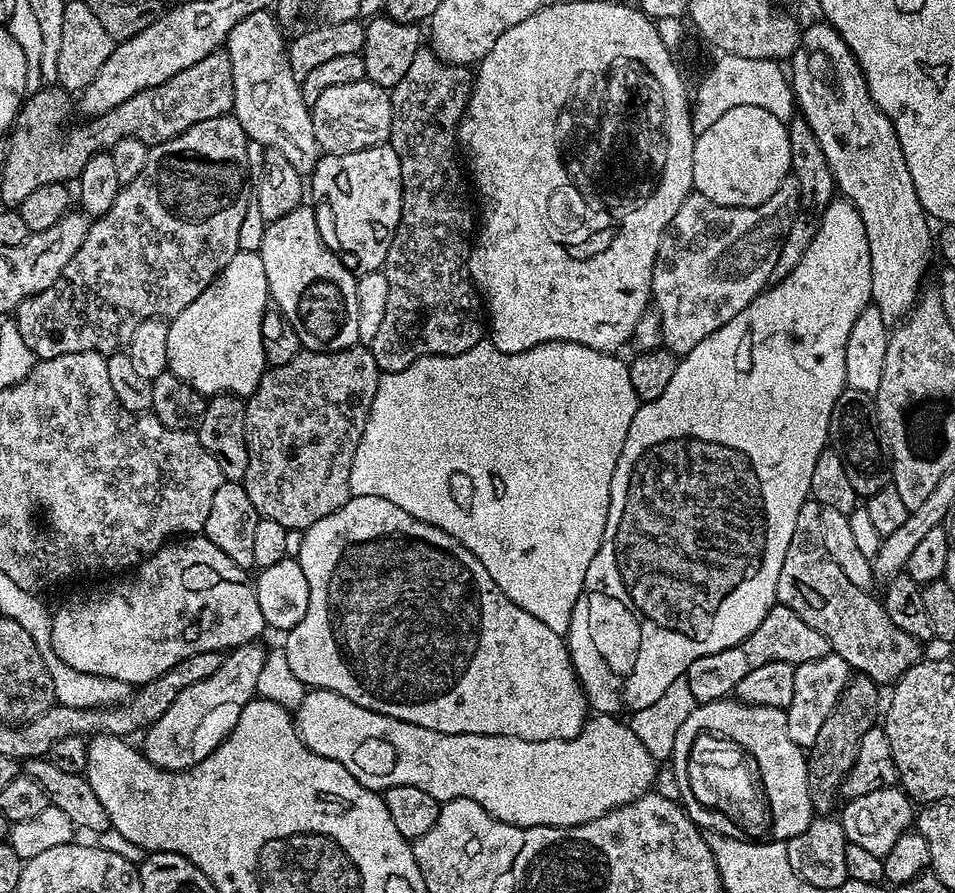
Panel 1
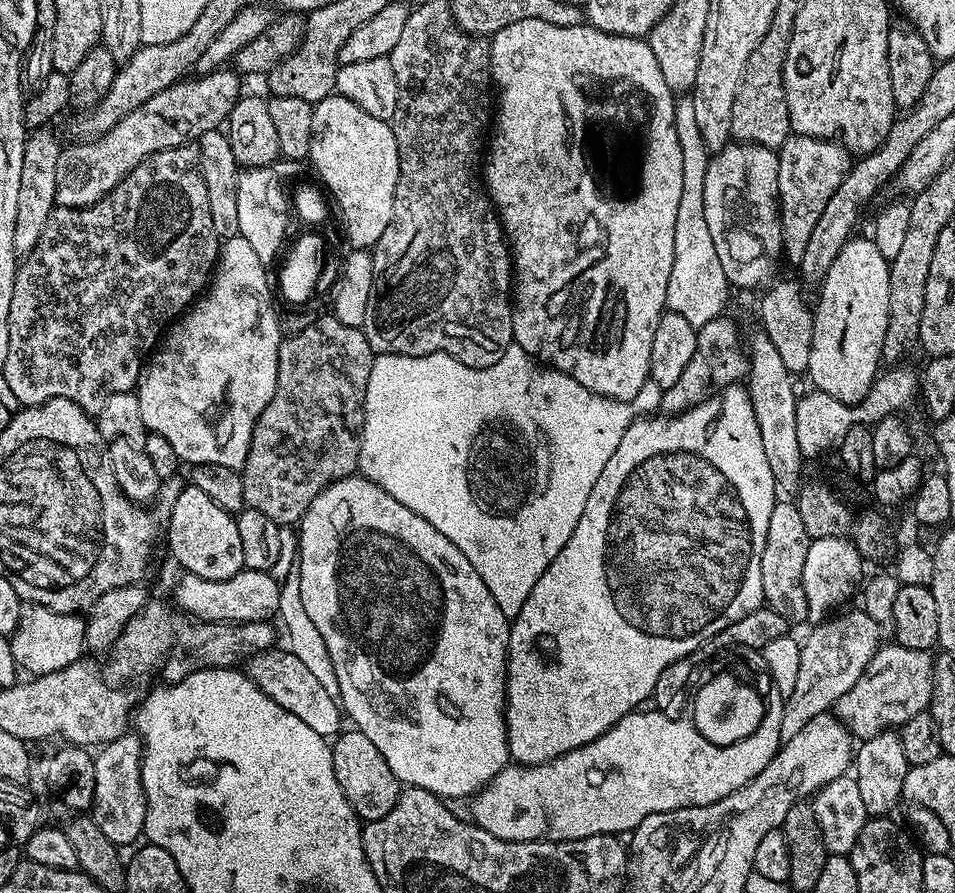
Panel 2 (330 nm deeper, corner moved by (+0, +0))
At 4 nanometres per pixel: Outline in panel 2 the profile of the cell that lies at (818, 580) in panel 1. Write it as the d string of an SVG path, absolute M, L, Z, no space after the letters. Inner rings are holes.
M777 502L770 514L768 537L762 550L762 590L767 608L774 610L774 614L782 614L782 618L790 622L804 622L808 619L802 570L809 543L810 537L806 534L799 507L795 503Z

